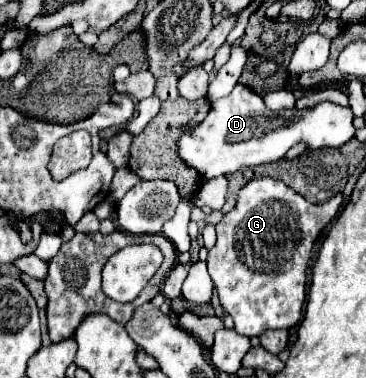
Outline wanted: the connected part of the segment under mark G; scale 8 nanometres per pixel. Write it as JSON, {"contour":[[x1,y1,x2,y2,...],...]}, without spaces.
{"contour":[[259,178,259,180,249,180,247,186,241,188,239,198,237,198,237,206,225,214,225,218,217,224,217,244,209,250,207,256,207,268,209,274,215,282,215,288,219,292,219,302,223,306,223,310,235,320,235,332,243,334,243,336,261,336,265,330,281,330,281,328,293,328,295,324,299,324,301,316,303,316,303,304,307,300,307,266,311,260,311,250,317,242,317,238,321,236,321,232,333,222,333,218,337,216,339,208,343,204,343,194,335,194,333,198,329,198,323,204,311,204,309,200,305,200,301,194,297,194,295,190,291,190,287,184,283,184,281,180,273,180,273,178]]}

